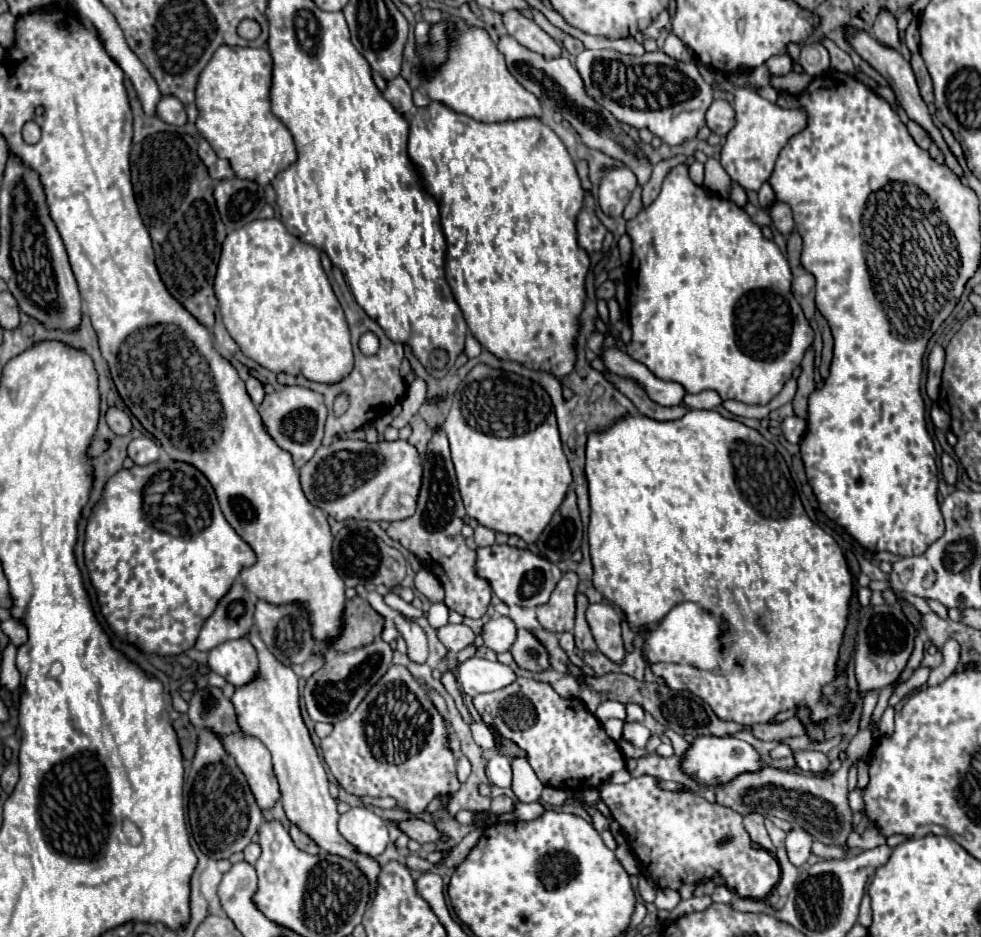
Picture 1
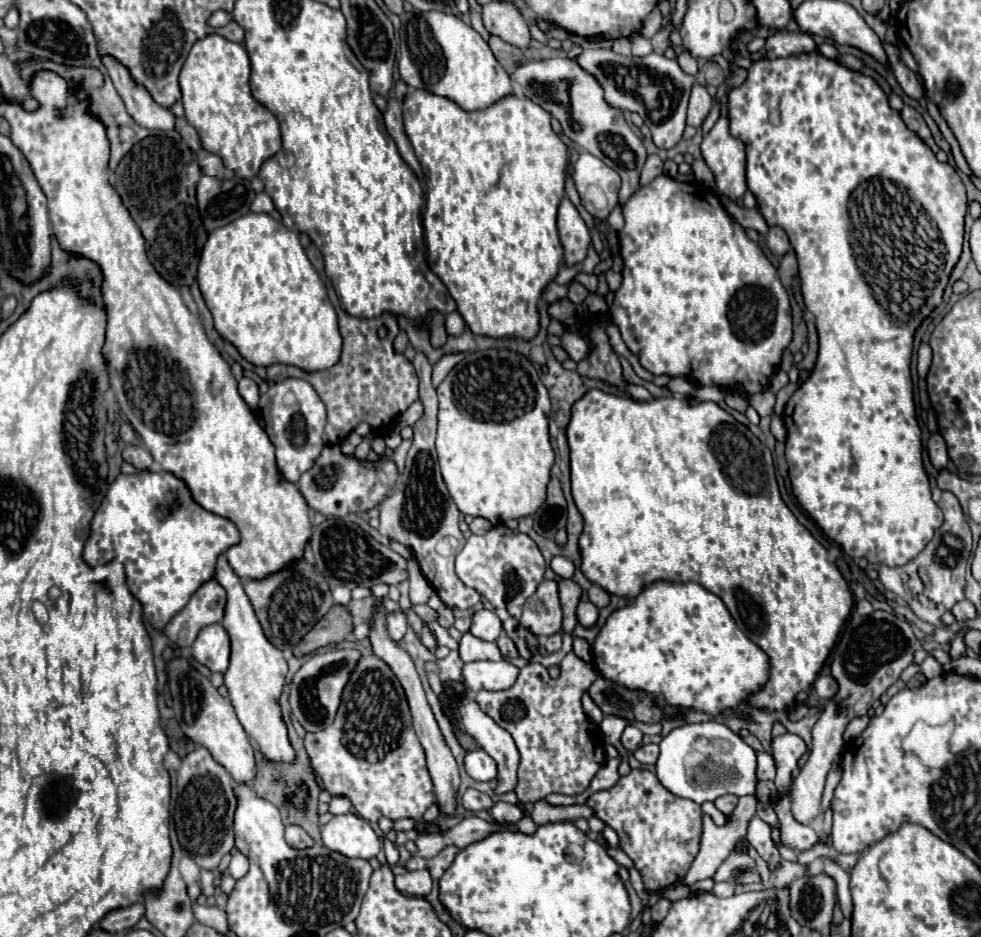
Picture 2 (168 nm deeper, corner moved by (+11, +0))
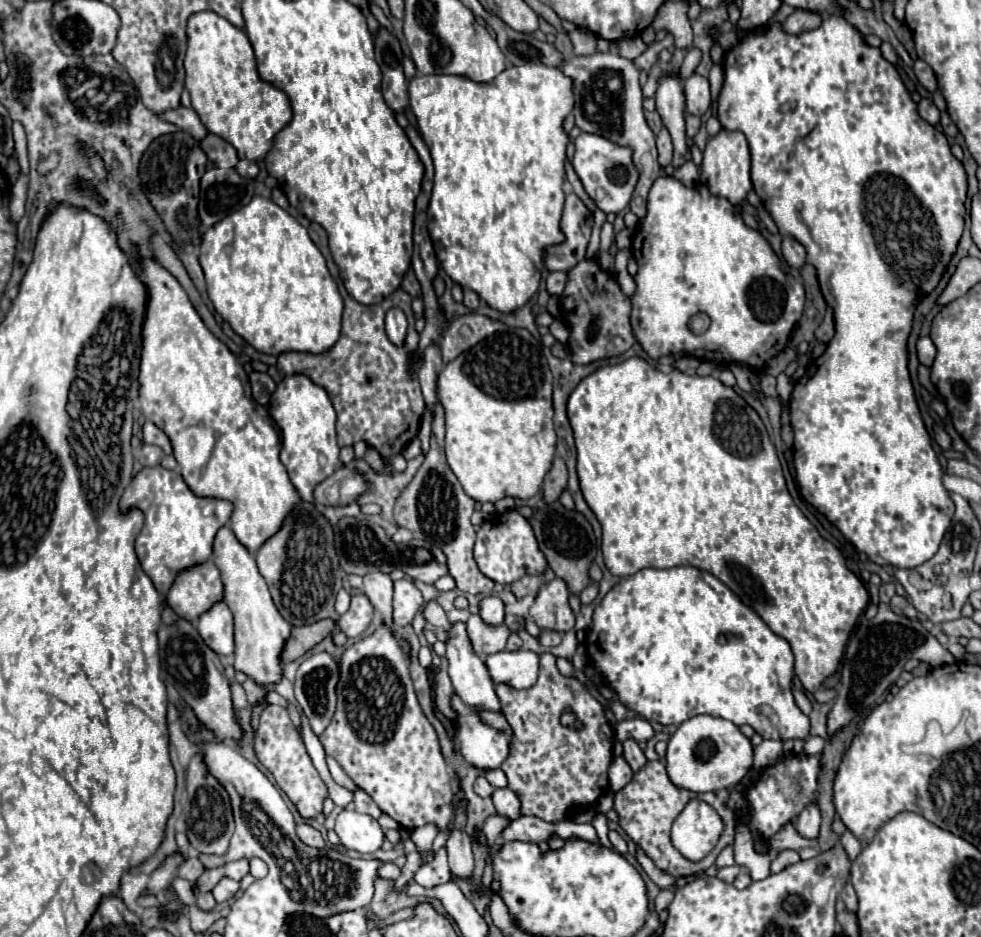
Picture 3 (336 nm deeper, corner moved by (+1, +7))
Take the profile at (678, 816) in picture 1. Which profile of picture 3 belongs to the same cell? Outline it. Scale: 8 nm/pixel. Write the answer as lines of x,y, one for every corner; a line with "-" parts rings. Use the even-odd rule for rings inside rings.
655,760
655,762
647,762
635,776
633,780
615,794
615,812
619,814
619,826
625,830
625,834
655,862
657,868
661,868
663,872
667,874
673,874
673,876
689,876
689,874
695,874
695,872
703,872
707,870
709,866
715,864
715,858
719,856
719,852
733,844
733,838
735,838
735,812
729,810
727,806
727,800
729,800
729,790
715,790
715,792
705,792
705,794
699,794
701,800
705,800
707,804
715,806
715,810
719,812
719,816
723,818
723,824
725,824
725,832
723,836
719,838
715,850
705,856
703,860
699,862
691,862
687,858
683,858
671,844
671,838
669,838
669,830
671,830
671,824
673,820
679,816
679,812
687,806
689,800
693,800
697,794
691,792
691,790
685,790
685,788
679,788
675,786
669,776
667,776
667,768
665,768
665,762
661,760

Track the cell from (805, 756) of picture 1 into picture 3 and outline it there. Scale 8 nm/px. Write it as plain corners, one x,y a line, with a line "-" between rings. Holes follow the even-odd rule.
675,566
675,568
667,568
667,570
657,570
657,568
645,568
639,570
633,576
621,578
609,592
607,596
599,602
599,606
593,612
593,622
591,628
587,632
585,638
585,648
587,648
587,666
585,666
585,676
591,680
591,684
595,688
599,686
607,686
611,688
619,702
633,710
635,714
639,714
641,718
649,720
649,722
659,722
659,724
683,724
685,720
697,716
697,714
709,714
715,718
725,718
729,722
733,722
735,726
741,724
749,724
757,734
761,734
765,740
791,740
791,738
805,738
809,736
809,716
805,716
799,706
795,704
793,692
791,692
791,684
793,684
793,652
791,646
785,638
777,636
749,606
745,606
719,578
715,578
711,572
703,572
699,568
693,566

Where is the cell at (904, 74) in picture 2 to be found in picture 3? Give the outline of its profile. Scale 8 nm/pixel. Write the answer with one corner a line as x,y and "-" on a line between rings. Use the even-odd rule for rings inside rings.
917,60
915,66
913,66
913,70
915,70
917,80
919,80
929,92
935,92
937,90
937,80
935,80
935,74
933,74
933,70
931,70
929,64
925,64
923,60

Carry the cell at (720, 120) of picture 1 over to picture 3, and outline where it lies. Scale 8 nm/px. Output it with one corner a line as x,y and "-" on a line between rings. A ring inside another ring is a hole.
691,74
683,82
683,94
687,104
687,114
703,116
711,106
711,94
709,94
709,82
705,76

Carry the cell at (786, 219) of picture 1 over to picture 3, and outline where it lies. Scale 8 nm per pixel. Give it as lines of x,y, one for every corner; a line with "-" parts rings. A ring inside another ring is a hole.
785,236
783,244
781,244
781,250
783,250
783,258
787,260
789,266
793,266
797,270
803,268
803,264
805,264
805,248
797,240

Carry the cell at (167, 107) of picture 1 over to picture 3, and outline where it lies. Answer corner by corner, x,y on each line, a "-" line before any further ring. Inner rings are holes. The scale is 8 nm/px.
207,134
207,138
201,140
199,146
217,168
233,168
239,162
235,148
231,148
231,144
215,134

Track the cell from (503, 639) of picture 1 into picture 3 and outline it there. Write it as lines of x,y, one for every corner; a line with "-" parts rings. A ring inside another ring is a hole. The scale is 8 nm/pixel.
487,596
479,602
479,616
487,622
487,624
503,624
505,618
505,606
501,602
501,598
497,596

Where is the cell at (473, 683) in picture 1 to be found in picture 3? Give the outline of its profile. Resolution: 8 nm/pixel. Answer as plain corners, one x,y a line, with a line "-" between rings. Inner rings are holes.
503,650
487,656
485,664
495,684
503,682
517,690
531,688
539,672
539,656
531,650
515,650
515,652

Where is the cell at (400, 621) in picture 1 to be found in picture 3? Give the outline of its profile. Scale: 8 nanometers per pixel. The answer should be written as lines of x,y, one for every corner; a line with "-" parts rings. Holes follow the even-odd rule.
401,578
393,586
393,622
395,626
411,624
413,616
421,612
425,600
411,578

